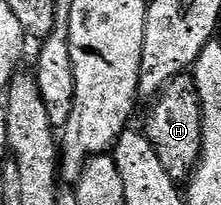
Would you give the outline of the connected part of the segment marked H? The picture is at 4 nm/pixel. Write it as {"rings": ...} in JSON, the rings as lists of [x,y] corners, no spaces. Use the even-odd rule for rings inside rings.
{"rings":[[[194,75],[174,76],[152,104],[155,105],[147,116],[145,134],[153,150],[157,150],[157,158],[161,158],[165,174],[169,174],[173,181],[186,181],[198,164],[203,149],[203,111],[199,105],[199,91]]]}

